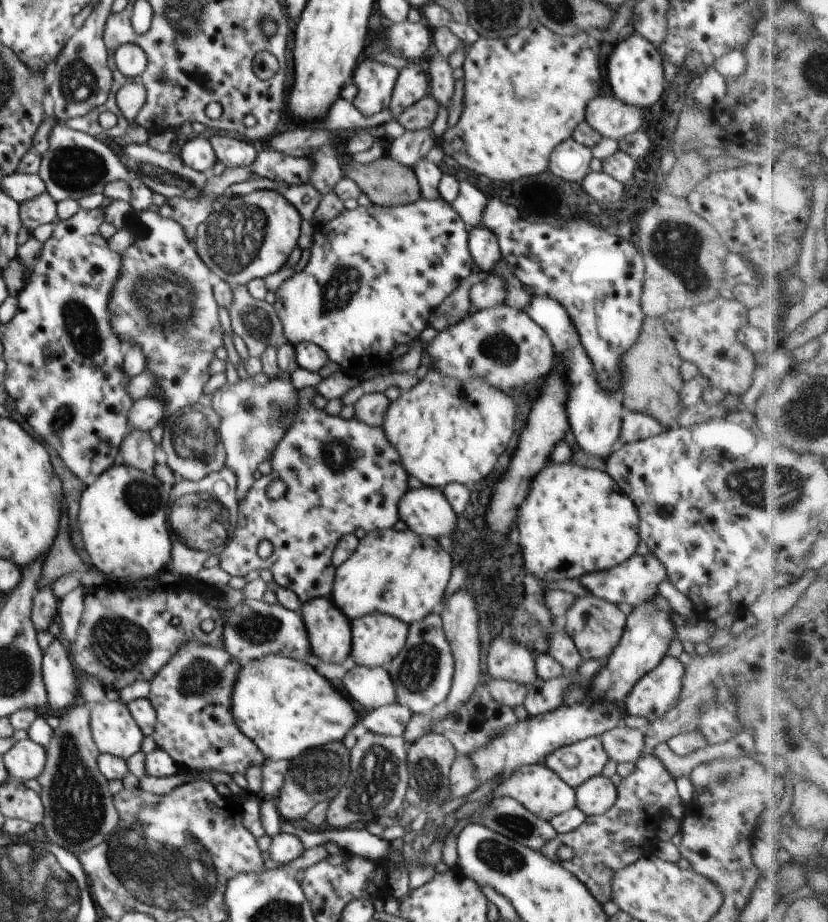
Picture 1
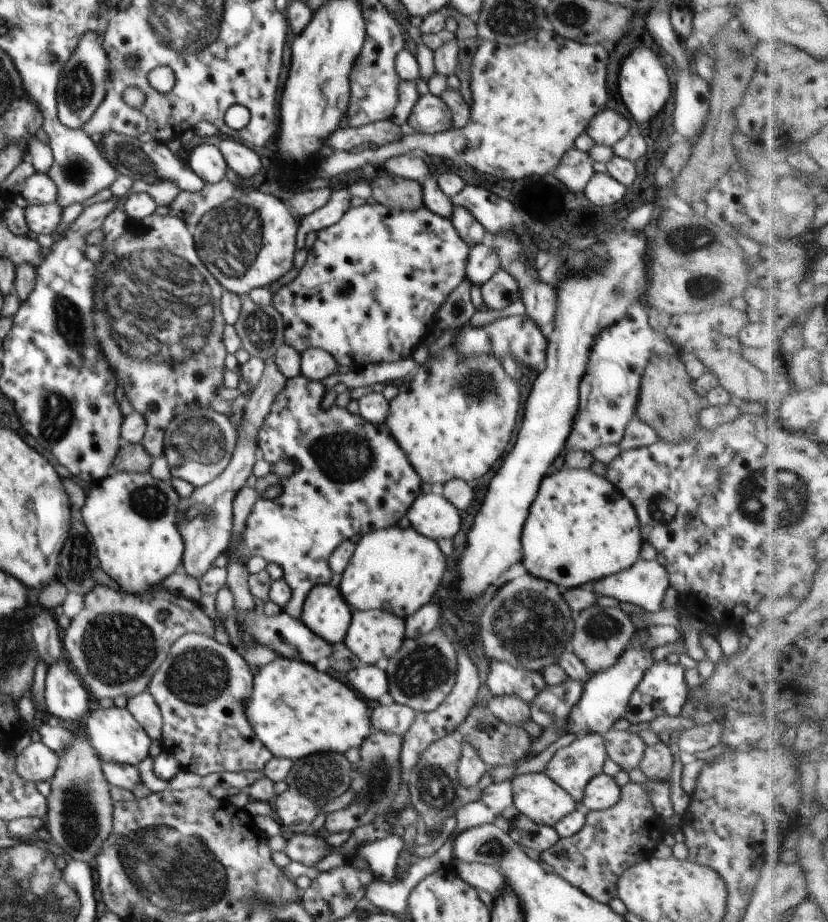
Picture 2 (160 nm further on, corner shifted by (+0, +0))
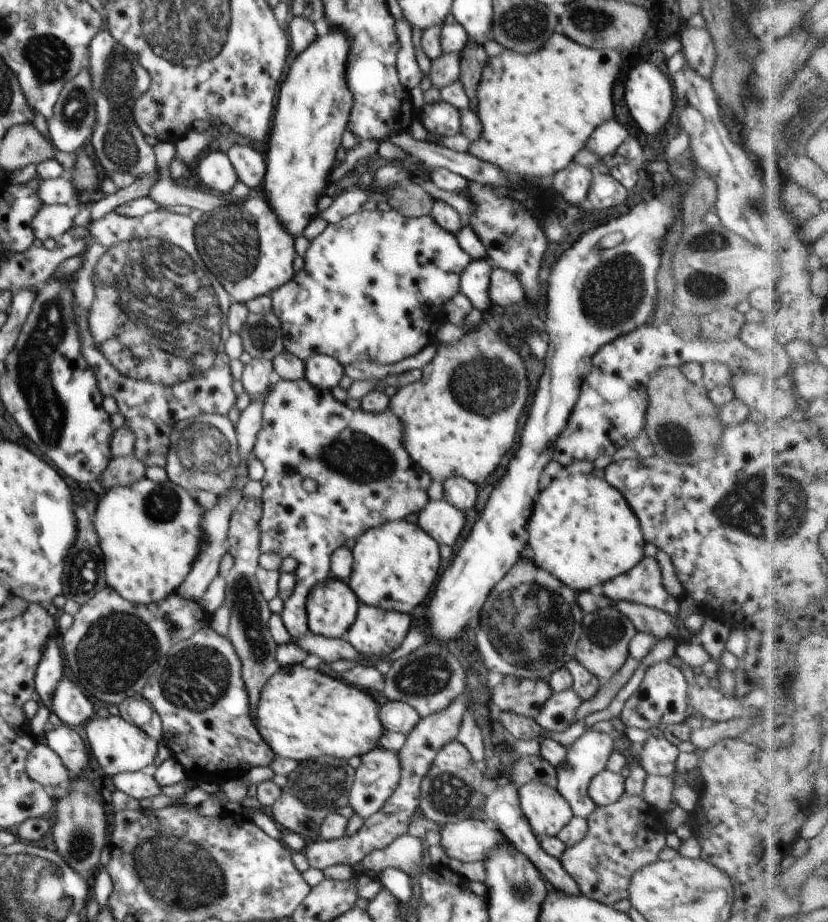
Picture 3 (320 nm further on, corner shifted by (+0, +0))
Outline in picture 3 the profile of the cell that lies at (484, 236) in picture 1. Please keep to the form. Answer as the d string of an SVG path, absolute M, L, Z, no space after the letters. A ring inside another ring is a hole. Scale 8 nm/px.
M486 259L472 260L460 277L460 292L471 300L473 308L487 313L491 308L489 295L491 272Z

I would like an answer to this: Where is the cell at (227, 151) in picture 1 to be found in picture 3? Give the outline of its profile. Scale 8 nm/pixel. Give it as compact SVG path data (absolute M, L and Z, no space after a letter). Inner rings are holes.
M232 146L227 155L239 180L244 182L248 188L254 190L262 184L267 166L260 152L256 152L250 146Z

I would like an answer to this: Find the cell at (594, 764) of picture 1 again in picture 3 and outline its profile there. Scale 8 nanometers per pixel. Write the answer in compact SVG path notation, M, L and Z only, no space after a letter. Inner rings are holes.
M586 728L583 734L568 747L566 762L556 768L557 770L557 791L567 800L567 803L573 810L574 817L588 819L591 812L597 807L597 804L587 793L591 778L606 768L606 762L612 751L615 750L615 740L608 734L597 732Z

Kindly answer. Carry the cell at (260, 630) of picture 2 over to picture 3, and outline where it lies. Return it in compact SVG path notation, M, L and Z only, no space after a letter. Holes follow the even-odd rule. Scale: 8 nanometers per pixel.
M308 632L301 639L292 639L309 654L315 654L325 662L330 661L358 661L364 658L349 642L344 639L333 639Z

